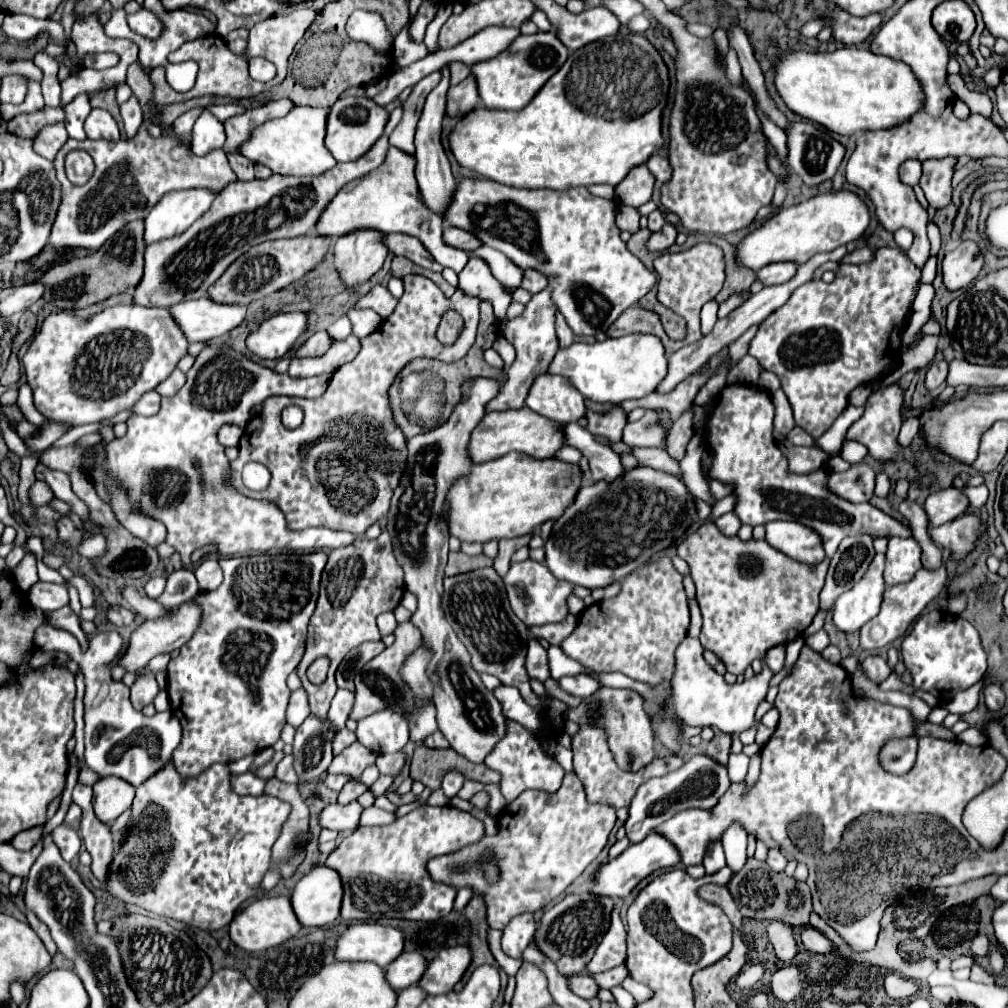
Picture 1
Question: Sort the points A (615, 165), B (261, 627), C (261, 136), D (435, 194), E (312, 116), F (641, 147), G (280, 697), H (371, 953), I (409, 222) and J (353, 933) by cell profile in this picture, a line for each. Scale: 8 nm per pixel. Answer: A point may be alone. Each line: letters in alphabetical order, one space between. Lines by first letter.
A F
B G
C E
D
H J
I

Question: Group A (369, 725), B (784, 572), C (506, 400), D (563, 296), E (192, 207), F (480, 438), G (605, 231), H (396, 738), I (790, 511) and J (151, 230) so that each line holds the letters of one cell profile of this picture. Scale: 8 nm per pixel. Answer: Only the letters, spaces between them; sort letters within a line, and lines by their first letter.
A H
B
C
D G
E J
F
I

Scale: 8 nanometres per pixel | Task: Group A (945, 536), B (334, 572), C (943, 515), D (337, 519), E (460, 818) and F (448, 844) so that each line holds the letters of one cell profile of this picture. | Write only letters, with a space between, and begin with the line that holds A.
A
B
C
D
E F

